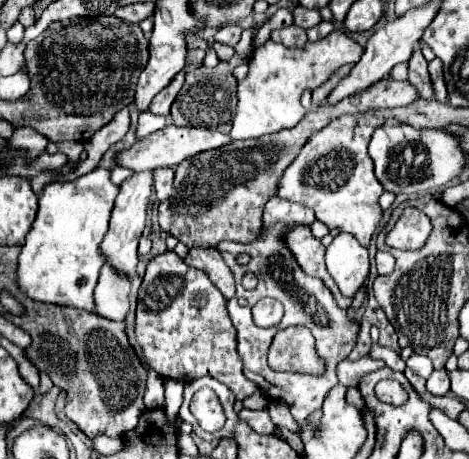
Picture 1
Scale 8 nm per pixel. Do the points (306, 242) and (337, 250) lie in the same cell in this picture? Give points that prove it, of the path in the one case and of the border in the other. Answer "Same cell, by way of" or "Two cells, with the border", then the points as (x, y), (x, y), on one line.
Two cells, with the border (327, 247), (325, 264), (328, 273), (330, 273), (336, 285), (340, 288), (342, 295), (352, 299)

